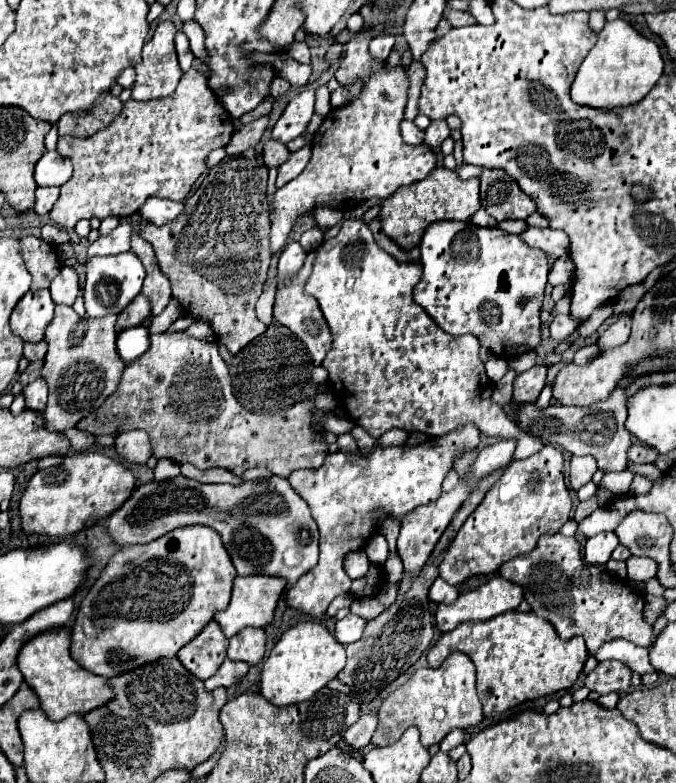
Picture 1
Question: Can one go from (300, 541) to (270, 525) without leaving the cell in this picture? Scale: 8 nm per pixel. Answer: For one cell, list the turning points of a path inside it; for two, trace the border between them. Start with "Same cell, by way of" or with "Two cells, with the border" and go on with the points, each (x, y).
Same cell, by way of (286, 535)

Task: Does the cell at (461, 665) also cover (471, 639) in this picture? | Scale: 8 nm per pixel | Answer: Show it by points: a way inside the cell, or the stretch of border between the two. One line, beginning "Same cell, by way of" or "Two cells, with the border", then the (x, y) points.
Two cells, with the border (429, 667), (434, 669), (440, 668), (441, 664), (453, 652), (457, 651), (467, 654), (476, 668), (476, 691), (481, 699), (485, 718)

